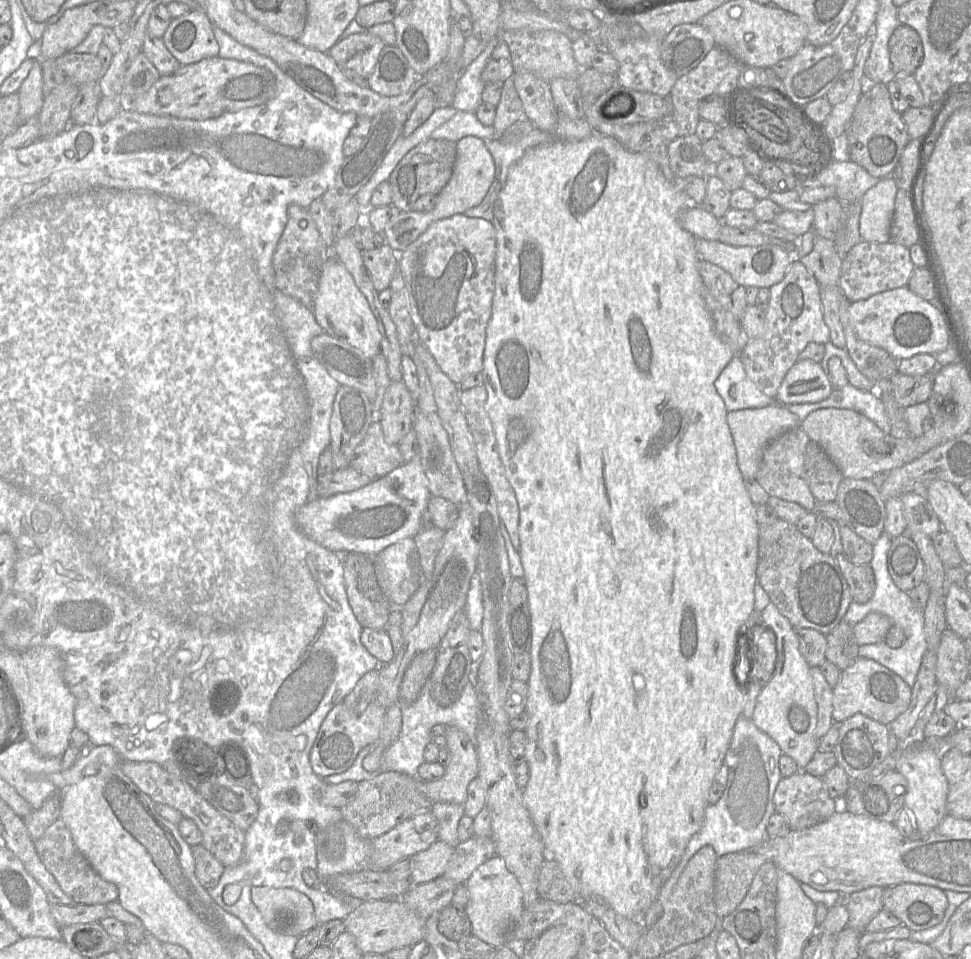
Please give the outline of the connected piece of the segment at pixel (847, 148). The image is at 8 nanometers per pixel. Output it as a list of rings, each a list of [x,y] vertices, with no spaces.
[[[879,82],[865,85],[865,92],[855,106],[851,121],[836,143],[851,161],[881,179],[891,175],[910,140],[901,114],[892,106],[886,82]]]

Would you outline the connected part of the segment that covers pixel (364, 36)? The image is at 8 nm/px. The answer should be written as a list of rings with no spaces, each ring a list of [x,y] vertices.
[[[366,30],[340,40],[328,51],[342,69],[354,70],[367,79],[373,72],[384,42]]]

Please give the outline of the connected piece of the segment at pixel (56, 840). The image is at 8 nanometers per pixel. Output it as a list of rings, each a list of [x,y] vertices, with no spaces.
[[[57,819],[34,842],[35,850],[46,869],[53,875],[61,889],[77,904],[95,905],[117,901],[118,888],[104,880],[75,846],[71,833],[62,819]]]

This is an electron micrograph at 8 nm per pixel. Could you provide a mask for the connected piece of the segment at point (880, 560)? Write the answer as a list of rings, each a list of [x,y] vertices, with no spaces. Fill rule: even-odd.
[[[883,532],[879,539],[873,544],[873,556],[870,566],[875,577],[875,591],[872,598],[864,604],[851,602],[846,614],[841,621],[850,625],[859,623],[868,613],[879,612],[886,615],[892,621],[893,626],[900,627],[905,634],[905,642],[899,648],[891,648],[885,642],[875,644],[864,644],[859,647],[858,656],[872,659],[885,666],[912,688],[919,672],[922,658],[927,650],[927,638],[924,630],[924,614],[916,608],[910,596],[899,589],[893,582],[887,566],[887,554],[891,545],[891,538]]]

